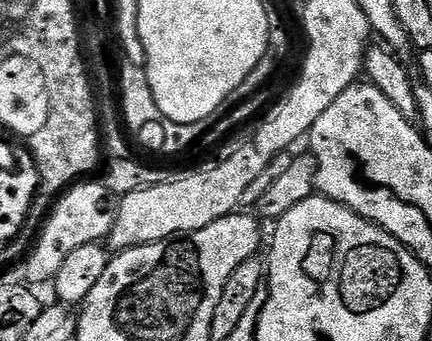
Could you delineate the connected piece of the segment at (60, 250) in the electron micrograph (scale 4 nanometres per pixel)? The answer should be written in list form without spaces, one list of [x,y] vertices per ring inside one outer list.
[[[99,180],[87,181],[73,184],[51,206],[50,212],[39,230],[41,233],[40,238],[36,241],[36,250],[29,255],[28,262],[24,265],[25,278],[23,277],[23,280],[29,286],[40,287],[43,281],[55,282],[58,267],[62,267],[62,263],[66,259],[66,255],[70,255],[70,251],[103,242],[107,238],[108,232],[112,230],[112,224],[116,218],[113,198],[107,187]]]

